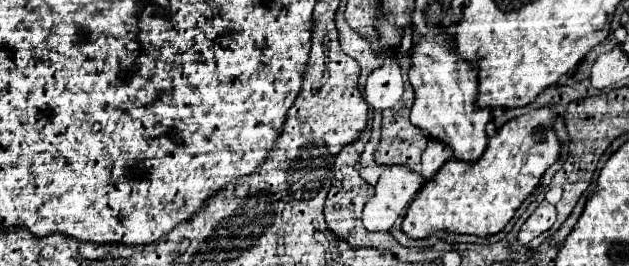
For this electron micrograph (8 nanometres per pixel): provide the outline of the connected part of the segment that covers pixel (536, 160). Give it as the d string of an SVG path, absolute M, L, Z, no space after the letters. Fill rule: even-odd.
M543 106L513 118L489 138L487 150L479 160L447 160L417 192L407 208L401 228L411 238L425 238L435 230L475 236L497 234L533 192L545 170L559 160L559 154L561 142L555 134L555 106Z

